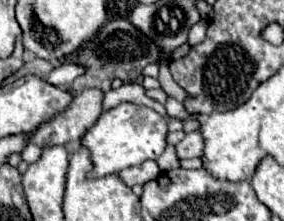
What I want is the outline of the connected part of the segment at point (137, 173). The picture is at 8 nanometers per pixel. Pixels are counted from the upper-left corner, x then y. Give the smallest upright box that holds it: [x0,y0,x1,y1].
[121,162,159,186]

